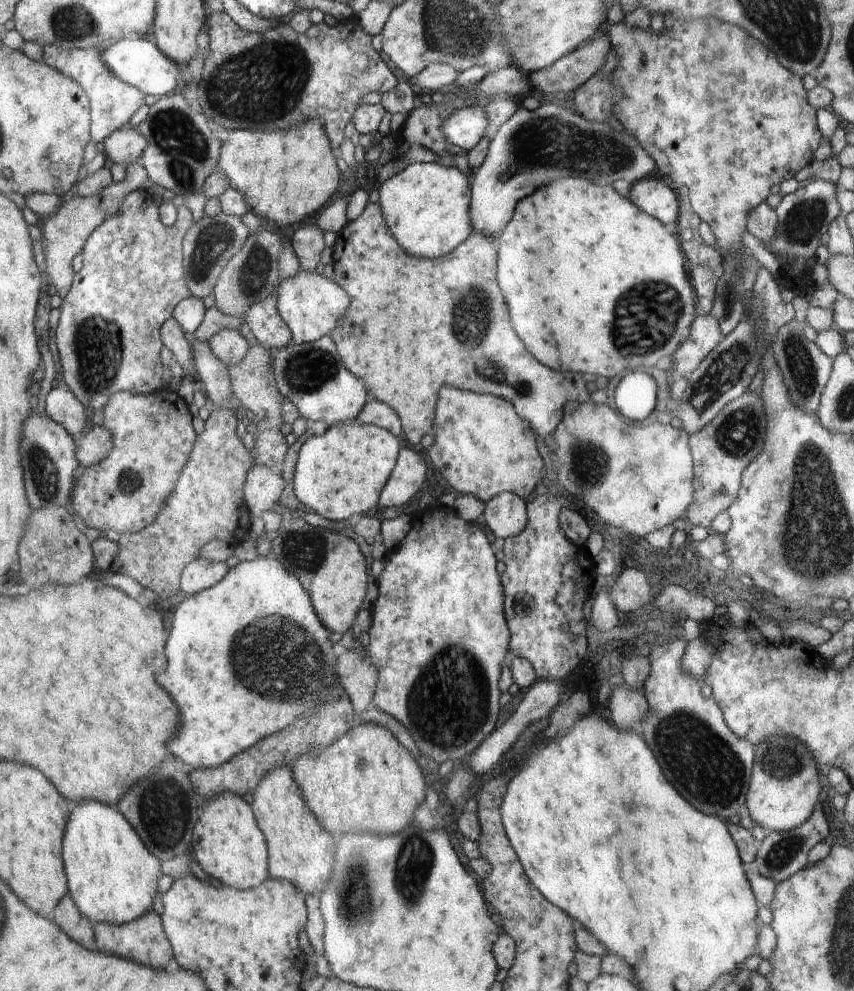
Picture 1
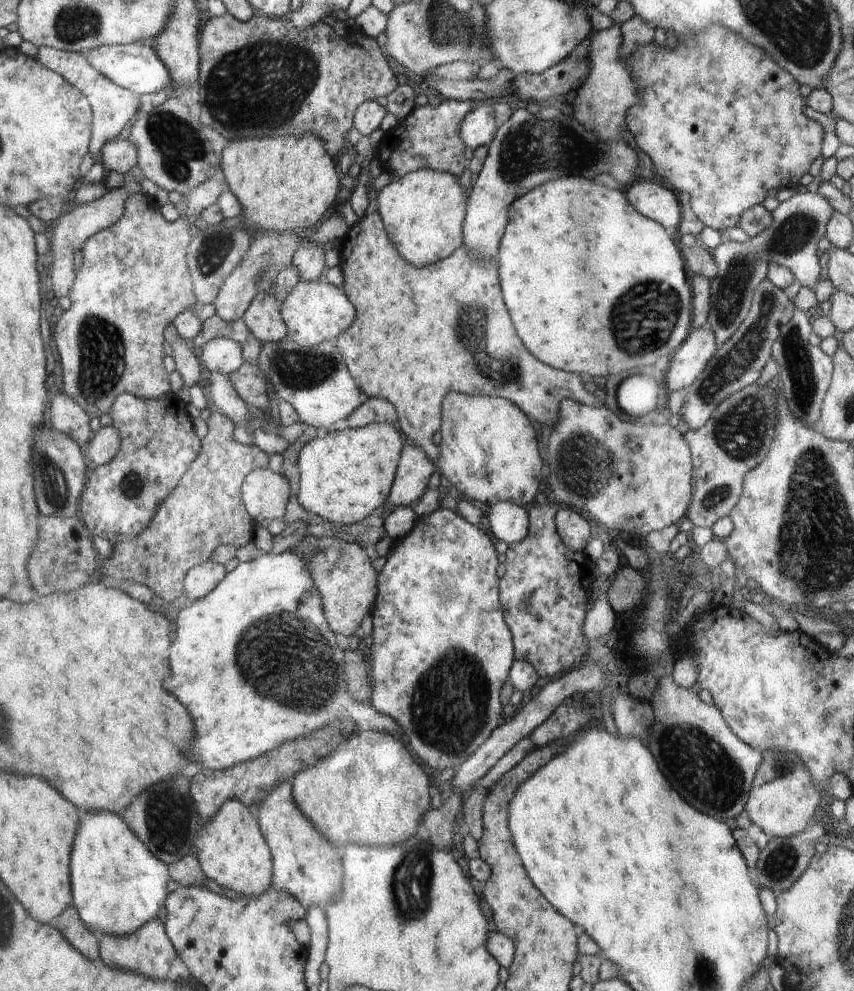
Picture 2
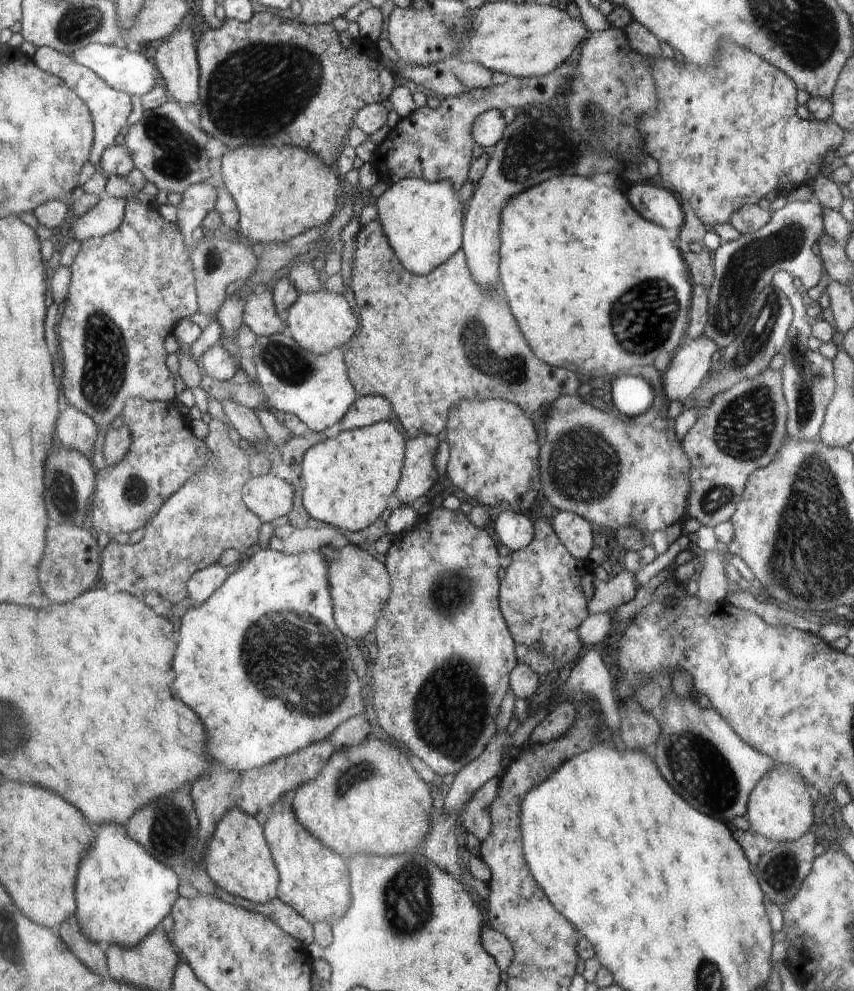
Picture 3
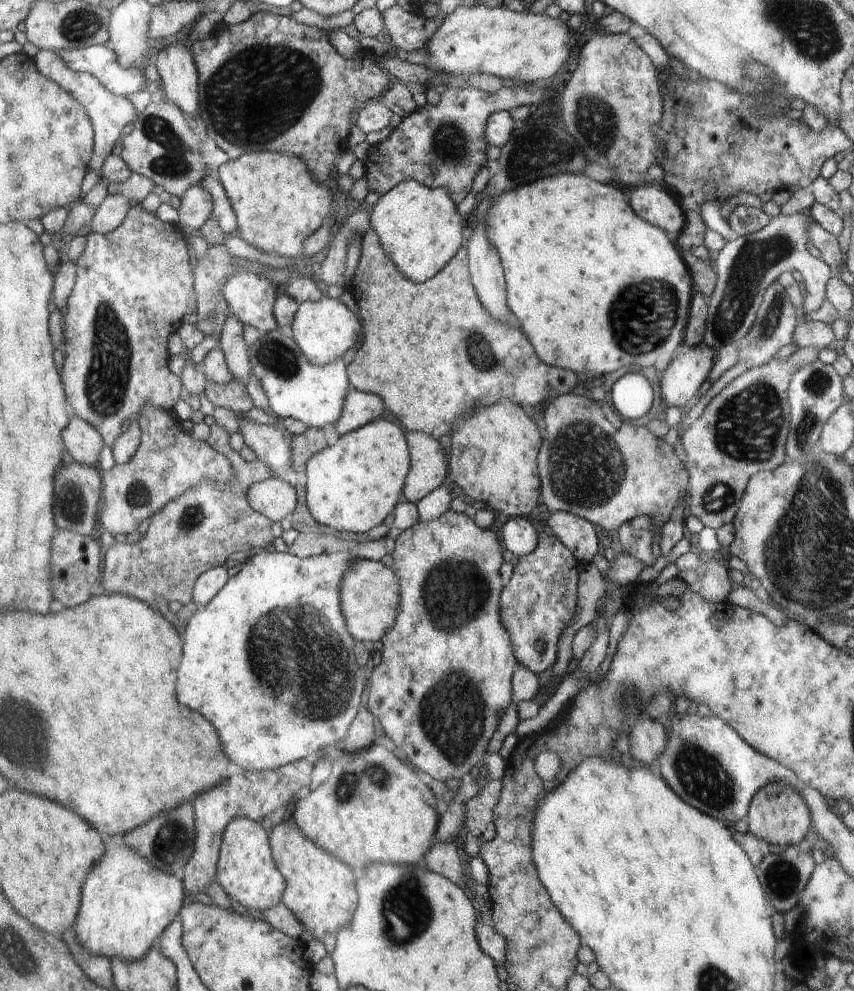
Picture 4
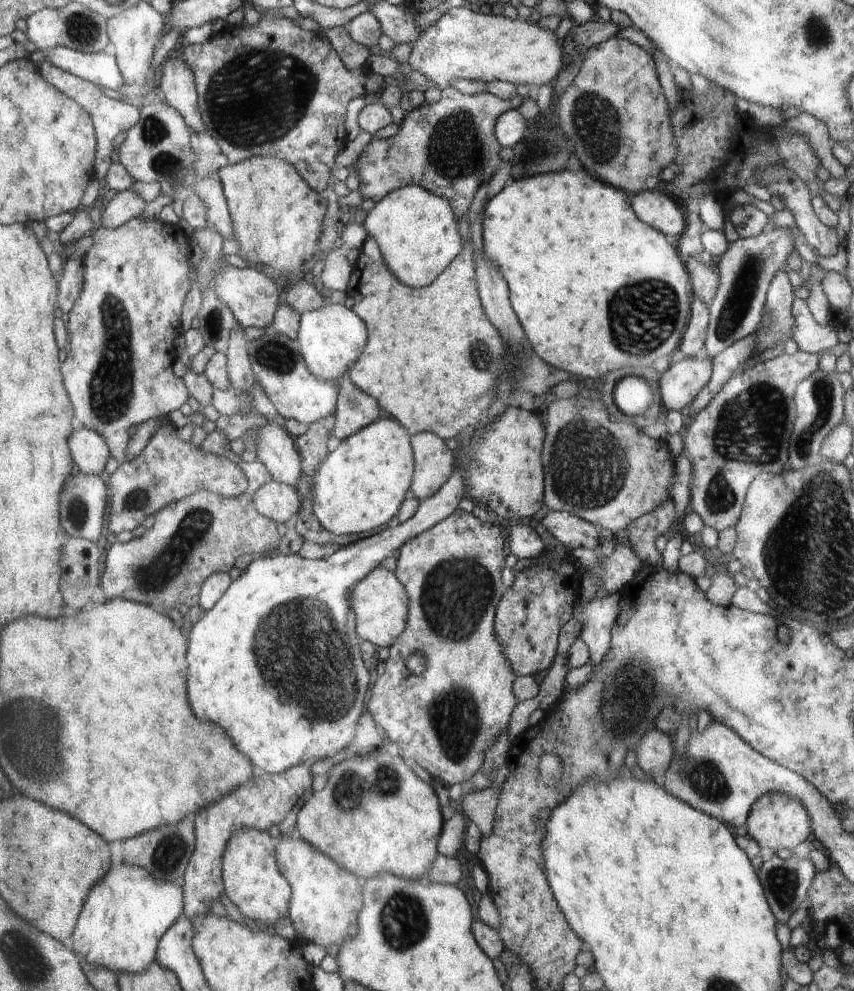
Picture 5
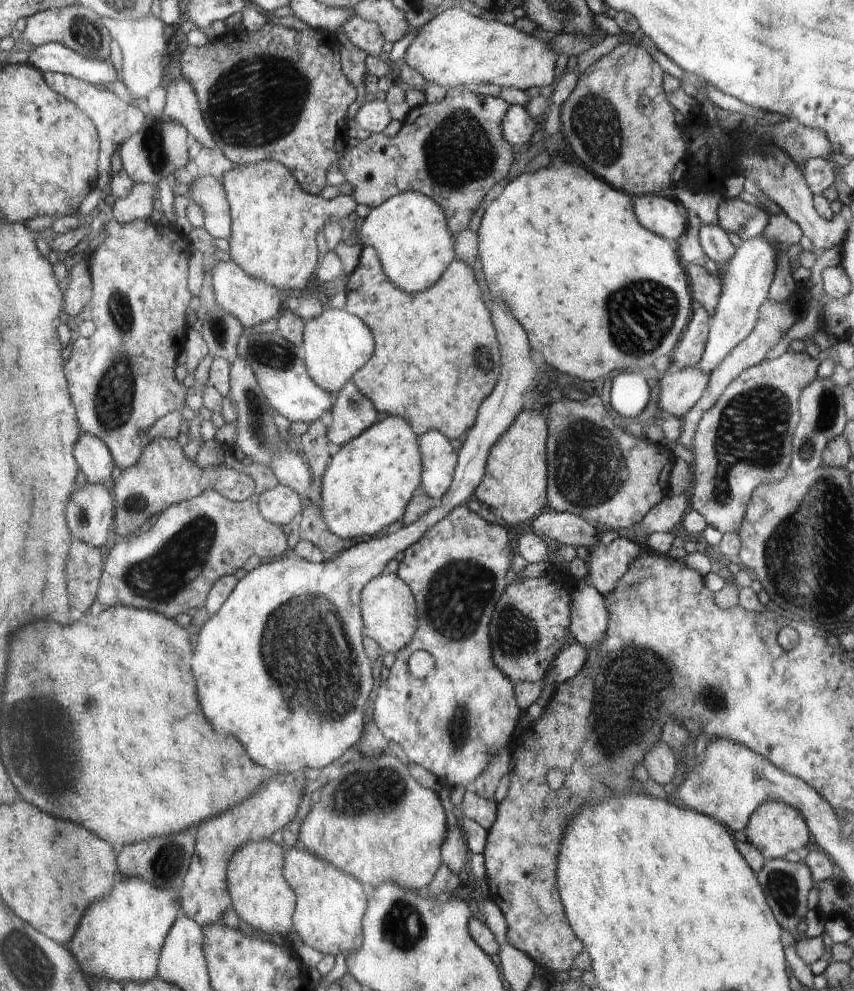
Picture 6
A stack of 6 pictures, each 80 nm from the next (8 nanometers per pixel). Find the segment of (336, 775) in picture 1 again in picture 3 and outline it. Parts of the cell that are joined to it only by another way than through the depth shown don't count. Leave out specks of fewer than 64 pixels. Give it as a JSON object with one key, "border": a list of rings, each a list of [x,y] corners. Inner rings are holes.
{"border":[[[372,735],[368,736],[367,740],[357,747],[349,749],[342,749],[340,751],[334,750],[333,756],[328,759],[325,767],[322,768],[322,773],[315,779],[307,780],[296,790],[296,796],[293,801],[293,811],[297,815],[300,823],[322,844],[325,844],[329,849],[333,849],[340,856],[353,857],[354,855],[380,855],[383,857],[404,855],[410,851],[420,852],[420,842],[429,836],[430,832],[430,812],[432,812],[432,798],[430,798],[430,788],[428,783],[424,784],[420,780],[420,776],[416,774],[416,770],[410,766],[410,761],[404,758],[404,754],[395,748],[392,740],[380,740]]]}

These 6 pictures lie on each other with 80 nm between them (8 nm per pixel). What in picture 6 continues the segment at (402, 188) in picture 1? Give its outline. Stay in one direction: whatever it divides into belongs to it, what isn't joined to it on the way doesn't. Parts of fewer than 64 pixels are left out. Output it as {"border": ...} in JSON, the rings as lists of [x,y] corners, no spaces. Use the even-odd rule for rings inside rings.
{"border":[[[406,191],[372,209],[365,218],[357,242],[375,248],[386,276],[407,293],[433,287],[455,259],[454,236],[444,209],[430,197]]]}

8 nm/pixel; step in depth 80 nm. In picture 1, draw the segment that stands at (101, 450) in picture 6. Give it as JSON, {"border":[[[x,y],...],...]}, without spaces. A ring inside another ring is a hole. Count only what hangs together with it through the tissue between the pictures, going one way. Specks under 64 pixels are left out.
{"border":[[[52,388],[44,400],[44,410],[45,414],[70,436],[80,437],[86,426],[86,412],[69,389]]]}

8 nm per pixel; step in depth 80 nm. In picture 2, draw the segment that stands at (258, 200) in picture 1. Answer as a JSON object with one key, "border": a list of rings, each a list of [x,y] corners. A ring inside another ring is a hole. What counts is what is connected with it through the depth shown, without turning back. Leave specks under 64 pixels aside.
{"border":[[[306,132],[306,134],[302,134],[302,136],[287,138],[281,136],[276,138],[267,137],[264,138],[264,140],[258,140],[258,138],[252,138],[252,140],[250,140],[250,138],[248,138],[248,140],[230,140],[228,142],[228,145],[221,153],[221,169],[224,171],[224,176],[226,177],[226,187],[232,193],[236,193],[241,200],[241,204],[244,208],[243,213],[246,218],[243,226],[249,229],[250,234],[264,232],[264,230],[278,233],[288,232],[288,230],[306,230],[306,228],[318,224],[318,222],[324,218],[324,214],[332,208],[332,204],[334,204],[334,200],[336,200],[336,196],[338,196],[338,190],[340,190],[340,182],[338,182],[340,178],[338,178],[338,172],[336,172],[332,160],[328,158],[328,153],[328,150],[325,148],[325,142],[322,141],[320,136],[316,136],[314,132]]]}

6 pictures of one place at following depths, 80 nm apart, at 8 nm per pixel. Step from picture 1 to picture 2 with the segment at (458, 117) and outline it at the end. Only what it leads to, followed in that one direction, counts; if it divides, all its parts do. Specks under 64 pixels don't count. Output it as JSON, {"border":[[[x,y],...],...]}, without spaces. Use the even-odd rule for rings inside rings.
{"border":[[[492,101],[482,102],[461,123],[461,138],[465,145],[474,149],[490,145],[499,125],[494,118]]]}

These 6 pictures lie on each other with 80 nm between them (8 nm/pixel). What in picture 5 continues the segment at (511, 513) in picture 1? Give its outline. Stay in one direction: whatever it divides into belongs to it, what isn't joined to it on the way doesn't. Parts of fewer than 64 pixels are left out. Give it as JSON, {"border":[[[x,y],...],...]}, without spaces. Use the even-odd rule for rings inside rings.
{"border":[[[517,522],[507,532],[507,539],[510,539],[511,553],[518,557],[522,564],[531,563],[532,558],[536,558],[536,556],[542,554],[544,544],[542,544],[540,536],[536,534],[536,531],[532,527]]]}

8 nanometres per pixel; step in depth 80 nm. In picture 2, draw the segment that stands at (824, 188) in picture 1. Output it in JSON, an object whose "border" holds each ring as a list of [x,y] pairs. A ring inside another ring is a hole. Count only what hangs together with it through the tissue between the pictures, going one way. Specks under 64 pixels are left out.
{"border":[[[820,192],[796,193],[788,200],[780,202],[778,208],[773,212],[773,224],[766,232],[760,232],[758,236],[752,236],[750,240],[742,243],[723,240],[720,246],[713,251],[714,257],[717,258],[718,270],[717,276],[711,281],[710,293],[712,298],[707,324],[710,324],[710,328],[714,330],[717,336],[718,347],[722,346],[736,332],[738,326],[742,324],[742,320],[748,315],[758,284],[767,278],[770,262],[775,261],[780,266],[786,266],[792,272],[795,281],[799,282],[802,287],[814,288],[820,277],[822,267],[818,243],[825,236],[829,220],[833,214],[833,205]]]}

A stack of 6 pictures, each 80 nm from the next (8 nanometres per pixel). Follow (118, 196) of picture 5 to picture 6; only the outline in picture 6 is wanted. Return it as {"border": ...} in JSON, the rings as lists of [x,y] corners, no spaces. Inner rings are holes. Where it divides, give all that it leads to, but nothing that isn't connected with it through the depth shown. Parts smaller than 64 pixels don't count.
{"border":[[[135,183],[126,199],[115,199],[111,212],[121,223],[136,219],[146,220],[154,210],[154,199],[157,196],[155,184]]]}

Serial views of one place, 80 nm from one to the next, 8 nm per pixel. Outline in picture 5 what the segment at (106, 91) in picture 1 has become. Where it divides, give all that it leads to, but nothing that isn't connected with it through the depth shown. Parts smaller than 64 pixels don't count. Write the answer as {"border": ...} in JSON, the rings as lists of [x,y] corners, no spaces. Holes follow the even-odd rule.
{"border":[[[42,63],[38,65],[38,68],[40,68],[41,75],[46,81],[49,81],[51,85],[54,85],[54,88],[58,88],[58,90],[65,93],[66,96],[70,96],[73,101],[77,101],[92,117],[93,124],[96,128],[98,144],[98,166],[95,166],[95,178],[105,183],[107,178],[106,173],[109,171],[109,166],[112,163],[110,156],[112,156],[112,150],[114,150],[114,140],[116,140],[116,136],[118,136],[120,132],[127,132],[138,124],[141,120],[141,114],[138,114],[135,106],[128,106],[128,104],[120,102],[120,99],[111,99],[102,93],[98,85],[92,84],[89,80],[78,78],[76,75],[70,74],[48,63]]]}

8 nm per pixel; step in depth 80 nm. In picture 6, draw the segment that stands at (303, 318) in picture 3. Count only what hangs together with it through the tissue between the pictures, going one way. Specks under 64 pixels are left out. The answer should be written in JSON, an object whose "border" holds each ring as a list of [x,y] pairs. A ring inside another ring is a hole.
{"border":[[[326,303],[322,314],[305,322],[303,352],[309,376],[327,393],[336,395],[351,376],[366,365],[374,354],[373,331],[362,319],[344,309],[332,309]]]}

